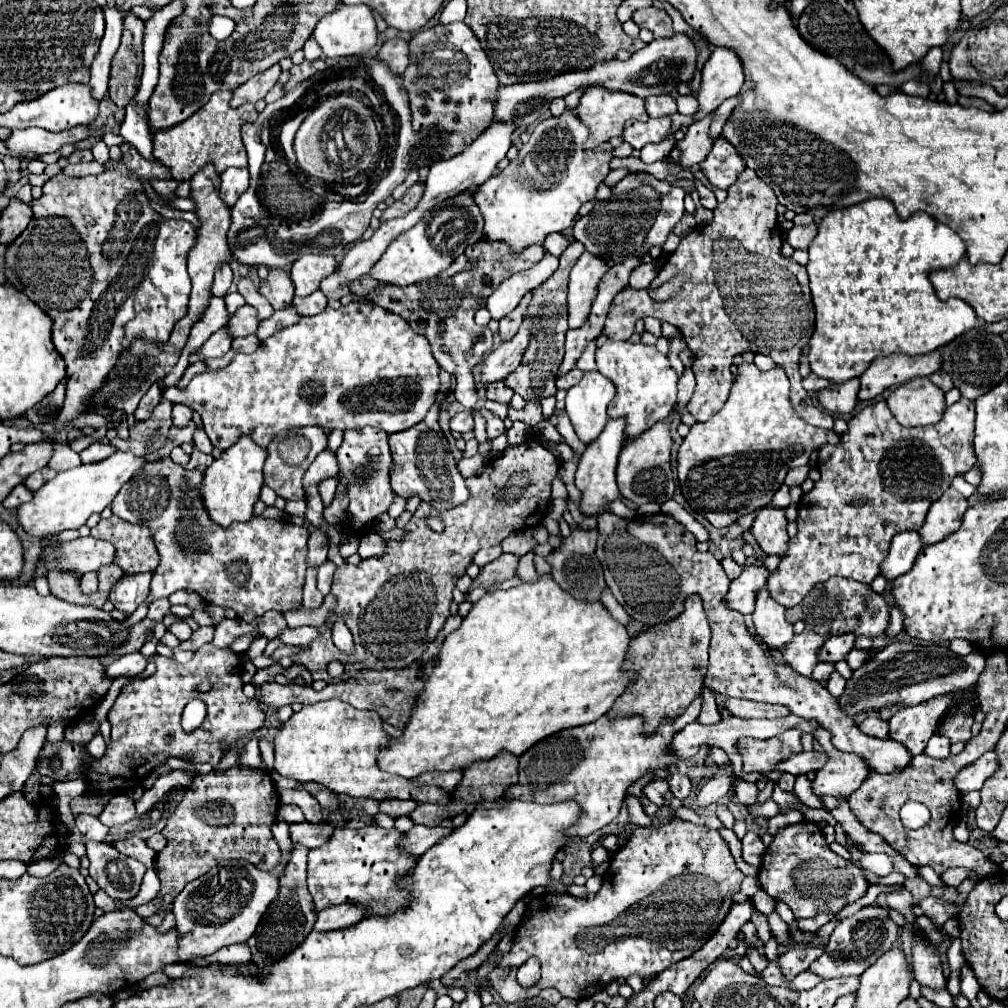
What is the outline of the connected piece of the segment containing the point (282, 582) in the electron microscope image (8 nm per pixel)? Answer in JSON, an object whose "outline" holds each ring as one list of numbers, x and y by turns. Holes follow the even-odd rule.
{"outline":[[170,457,158,459,136,471,110,505,116,517,142,523,152,531,160,565,154,571,146,603,168,597,178,589,188,589,200,593,208,603,232,607,242,621,262,617,270,609,288,611,302,605,306,527,262,515,254,515,246,523,220,527,206,513,204,499,200,497,202,479,204,473,200,469,190,471],[276,551,278,555,270,555]]}

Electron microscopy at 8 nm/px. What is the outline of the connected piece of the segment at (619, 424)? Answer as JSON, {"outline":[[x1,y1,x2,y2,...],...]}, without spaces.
{"outline":[[618,417,618,419,608,419,604,431,598,435,596,441,592,441,584,455,580,457,580,463,578,463,578,469,576,469,576,487,582,491,582,513,584,515,594,515,598,513,600,507,606,507,610,501,616,501,620,499,630,509,638,509,637,505,634,505,632,501,620,497,620,489,618,489,618,483,616,483,616,465,618,465,618,455,620,455,620,449,626,441,626,419]]}

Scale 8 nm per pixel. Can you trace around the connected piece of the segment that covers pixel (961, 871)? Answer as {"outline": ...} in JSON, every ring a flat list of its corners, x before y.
{"outline":[[950,868,941,875,941,880,950,886,959,886,963,880,968,878,966,868]]}

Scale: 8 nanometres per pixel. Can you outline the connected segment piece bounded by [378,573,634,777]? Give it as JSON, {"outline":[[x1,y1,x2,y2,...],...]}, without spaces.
{"outline":[[550,573,540,575,536,581,522,581,506,591,496,589,490,595,486,593,472,605,460,629,446,637,438,663,404,729,404,737,390,741,378,757,378,767,402,777,418,777,434,769,464,769,474,761,492,759,502,749,522,755,534,743,556,731,592,723,632,683,634,673,622,669,628,645,628,629,600,601,576,601,556,585]]}

